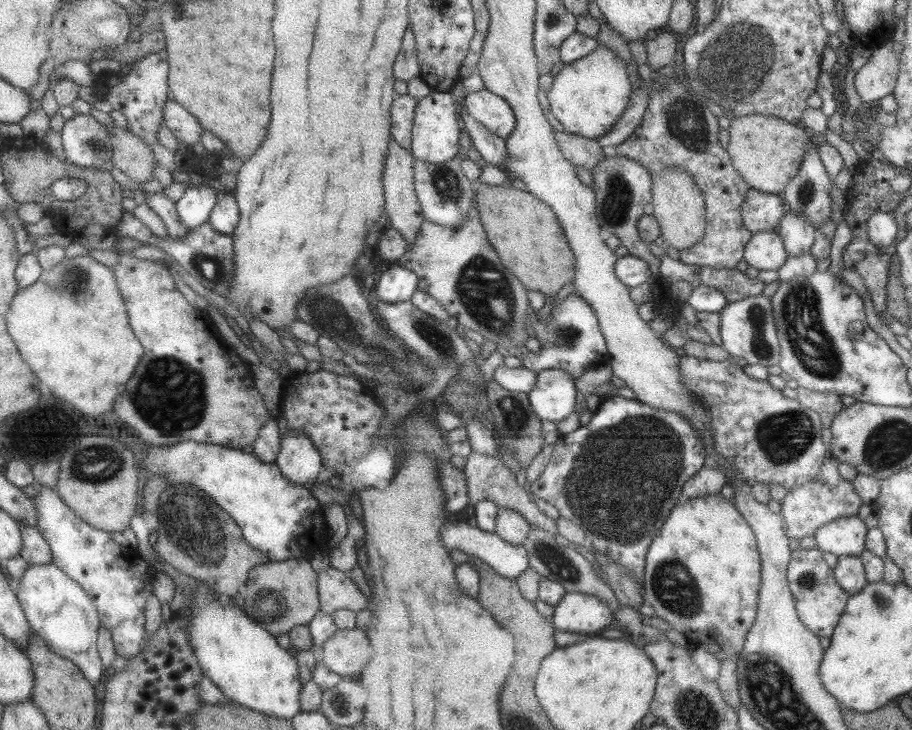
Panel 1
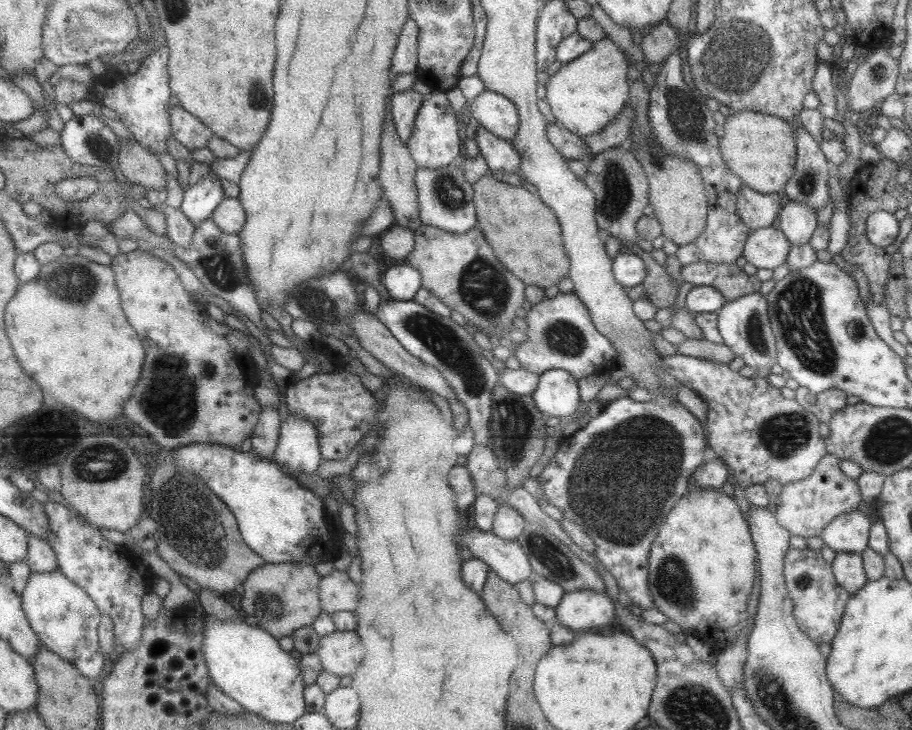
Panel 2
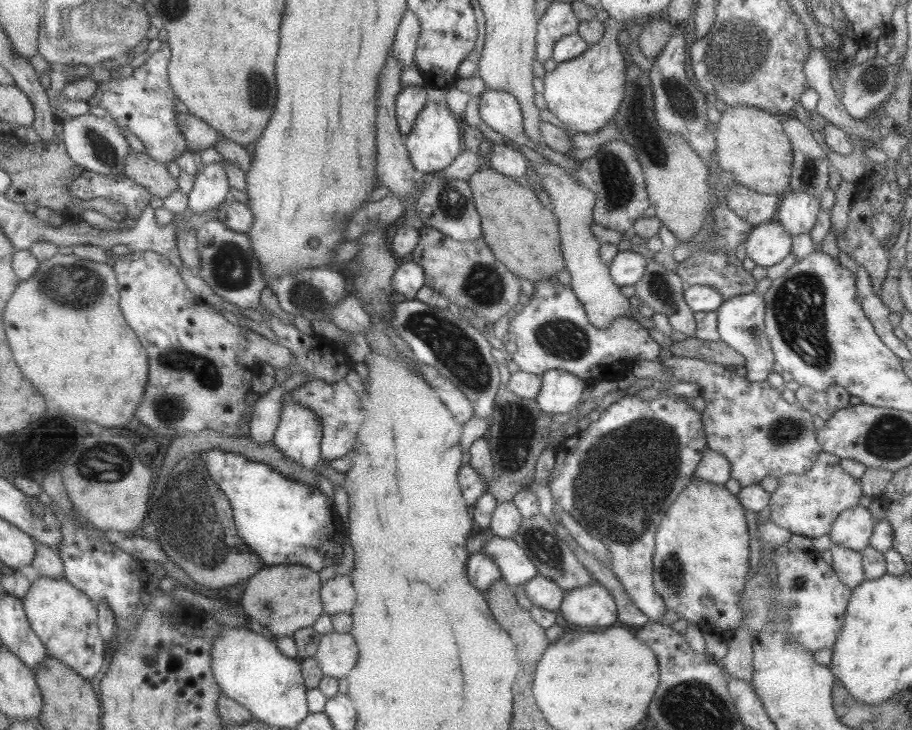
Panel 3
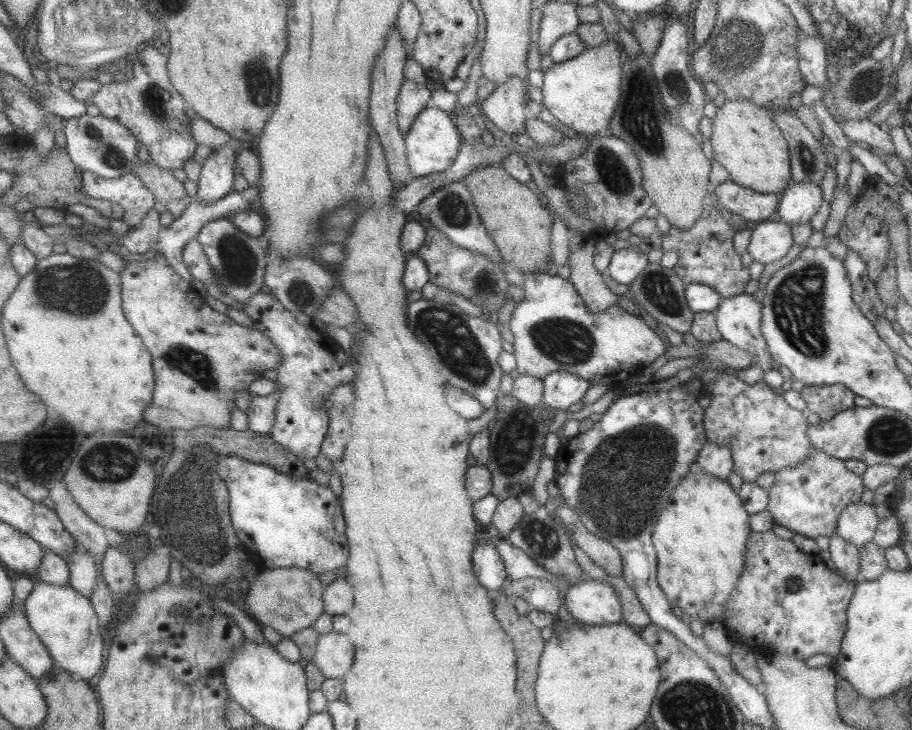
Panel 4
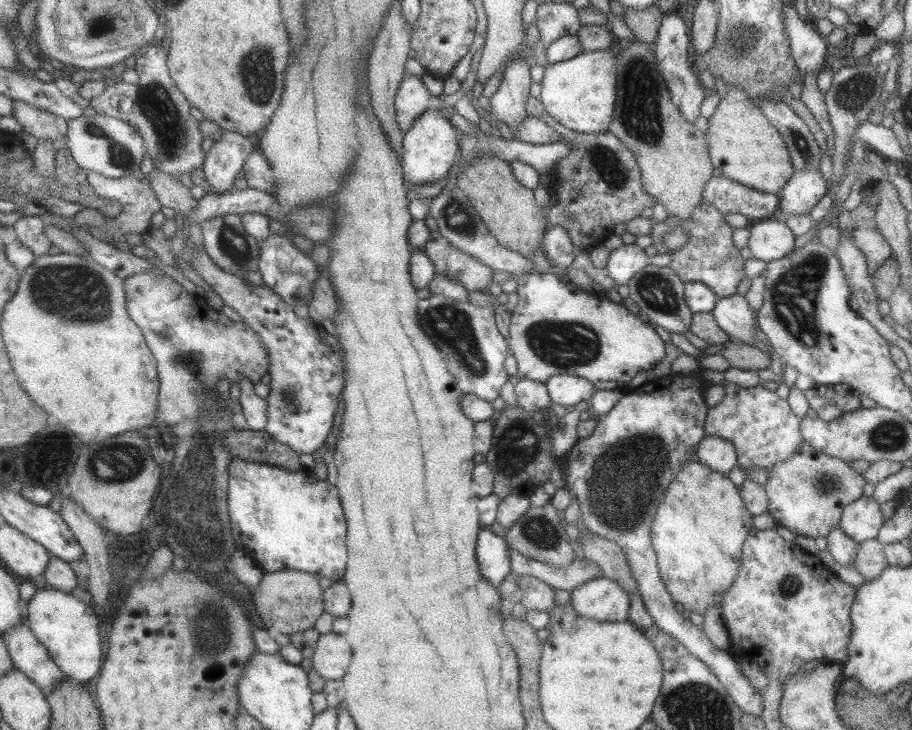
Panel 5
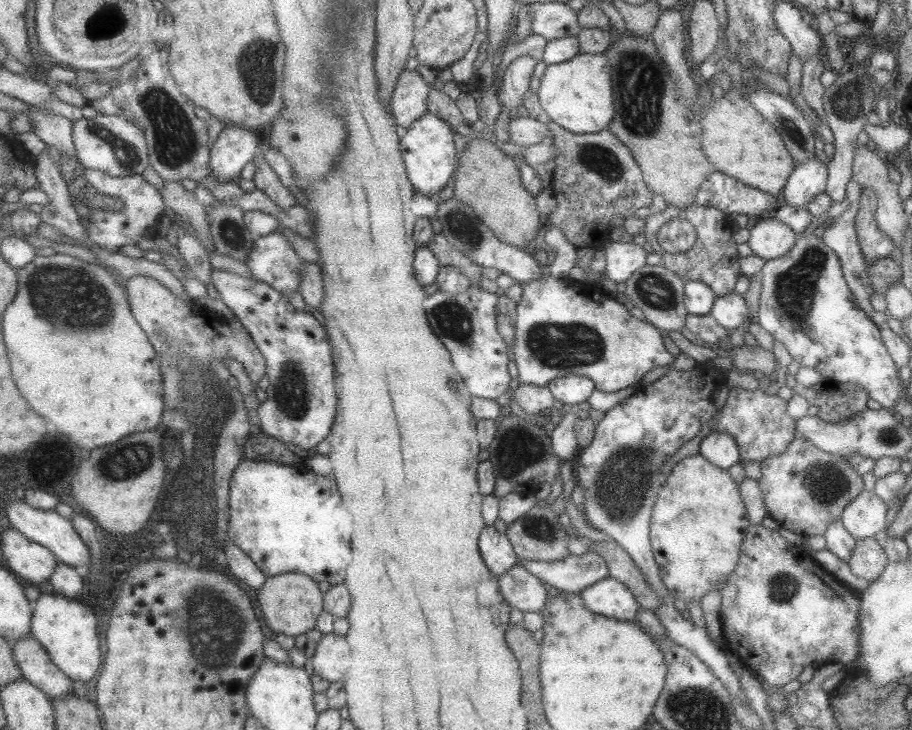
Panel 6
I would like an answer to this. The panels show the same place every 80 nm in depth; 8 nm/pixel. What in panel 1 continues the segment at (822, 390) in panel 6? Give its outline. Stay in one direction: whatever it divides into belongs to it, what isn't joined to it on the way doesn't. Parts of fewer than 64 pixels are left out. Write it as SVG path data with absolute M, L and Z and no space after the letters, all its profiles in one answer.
M797 387L796 392L796 399L805 408L814 410L820 416L820 424L823 428L829 427L833 417L844 407L841 403L841 397L833 392L812 392L802 387Z

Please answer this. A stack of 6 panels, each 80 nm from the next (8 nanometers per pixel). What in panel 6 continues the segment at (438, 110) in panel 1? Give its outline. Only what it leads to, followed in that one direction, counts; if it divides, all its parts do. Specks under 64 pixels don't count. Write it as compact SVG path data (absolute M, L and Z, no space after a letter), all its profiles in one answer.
M427 112L416 121L413 121L408 129L400 132L398 148L400 149L402 161L404 162L406 177L409 179L411 186L418 192L426 196L439 192L445 185L445 182L449 180L453 170L456 169L455 157L458 154L453 145L454 131L453 127L447 121L443 121L439 116Z

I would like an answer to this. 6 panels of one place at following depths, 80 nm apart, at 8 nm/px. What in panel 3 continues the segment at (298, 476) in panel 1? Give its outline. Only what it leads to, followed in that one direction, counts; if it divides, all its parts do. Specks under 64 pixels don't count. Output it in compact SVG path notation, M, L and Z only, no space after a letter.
M290 399L282 406L272 443L283 456L311 471L321 462L321 425L316 414Z

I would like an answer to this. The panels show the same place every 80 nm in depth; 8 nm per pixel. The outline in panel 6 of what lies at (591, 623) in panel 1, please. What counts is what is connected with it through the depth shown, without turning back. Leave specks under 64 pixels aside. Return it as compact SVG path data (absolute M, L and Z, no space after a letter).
M609 576L580 590L578 595L589 612L617 621L633 621L639 608L633 593Z

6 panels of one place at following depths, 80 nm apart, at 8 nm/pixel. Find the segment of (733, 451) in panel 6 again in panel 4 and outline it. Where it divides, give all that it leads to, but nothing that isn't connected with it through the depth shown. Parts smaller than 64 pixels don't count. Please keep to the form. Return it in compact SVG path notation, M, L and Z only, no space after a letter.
M706 442L701 447L696 456L696 463L700 466L701 472L721 480L726 480L733 468L730 450L714 442Z

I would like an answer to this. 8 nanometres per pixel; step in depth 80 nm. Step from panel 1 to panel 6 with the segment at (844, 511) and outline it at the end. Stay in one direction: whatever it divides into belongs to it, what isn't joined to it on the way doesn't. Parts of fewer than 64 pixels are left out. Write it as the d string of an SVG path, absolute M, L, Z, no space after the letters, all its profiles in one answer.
M798 431L781 454L774 454L762 460L760 469L762 475L757 482L764 498L767 516L773 519L778 527L806 538L815 534L823 535L828 524L840 519L844 506L864 489L861 475L851 468L845 457L827 454L815 448L811 441L801 436Z

